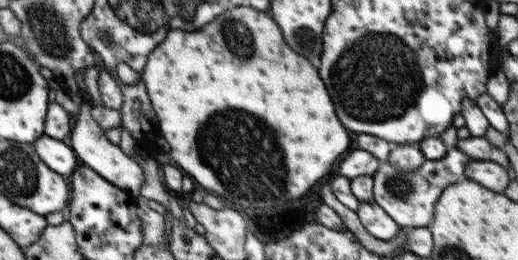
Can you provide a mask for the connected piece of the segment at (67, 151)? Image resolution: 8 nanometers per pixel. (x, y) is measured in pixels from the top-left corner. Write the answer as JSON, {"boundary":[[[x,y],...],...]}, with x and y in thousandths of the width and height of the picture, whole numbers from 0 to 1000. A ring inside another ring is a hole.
{"boundary":[[[91,512],[77,523],[66,558],[69,592],[108,665],[135,677],[154,635],[153,615],[143,596],[145,581],[139,581],[137,565],[124,558],[120,538],[93,527]]]}

